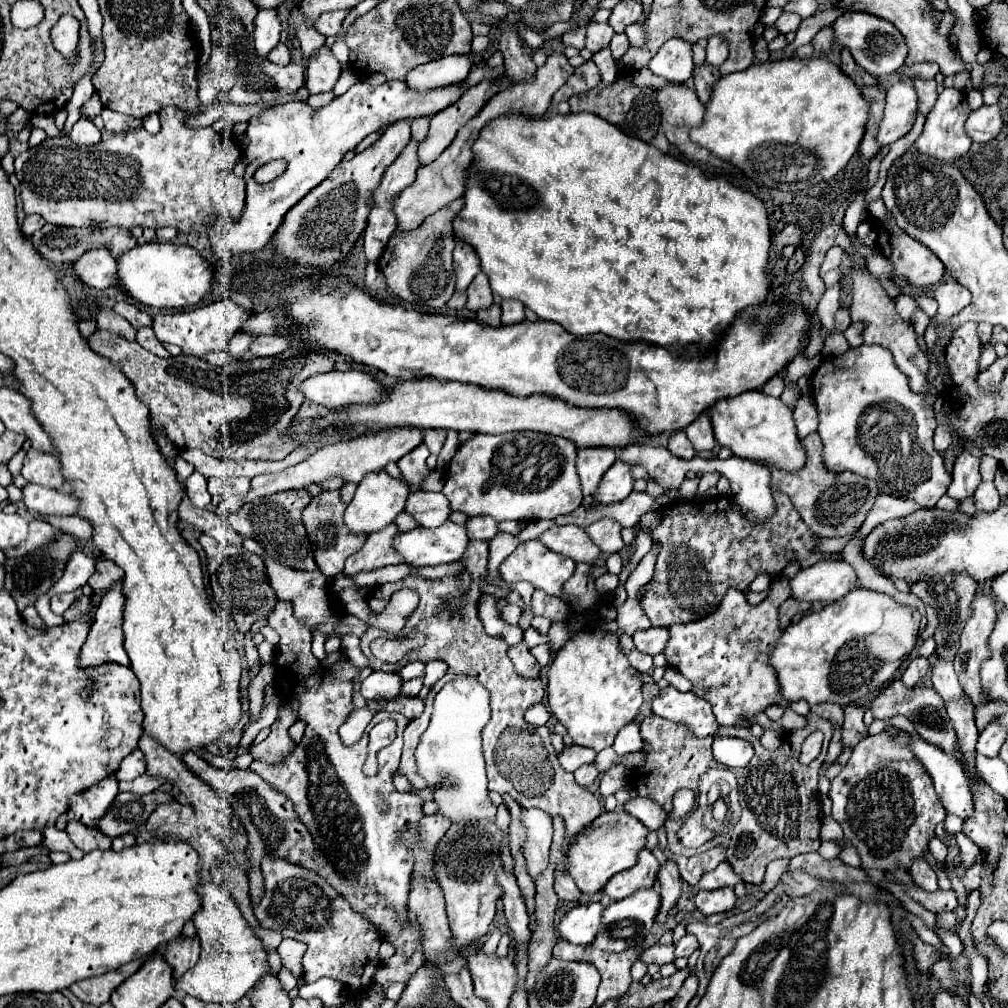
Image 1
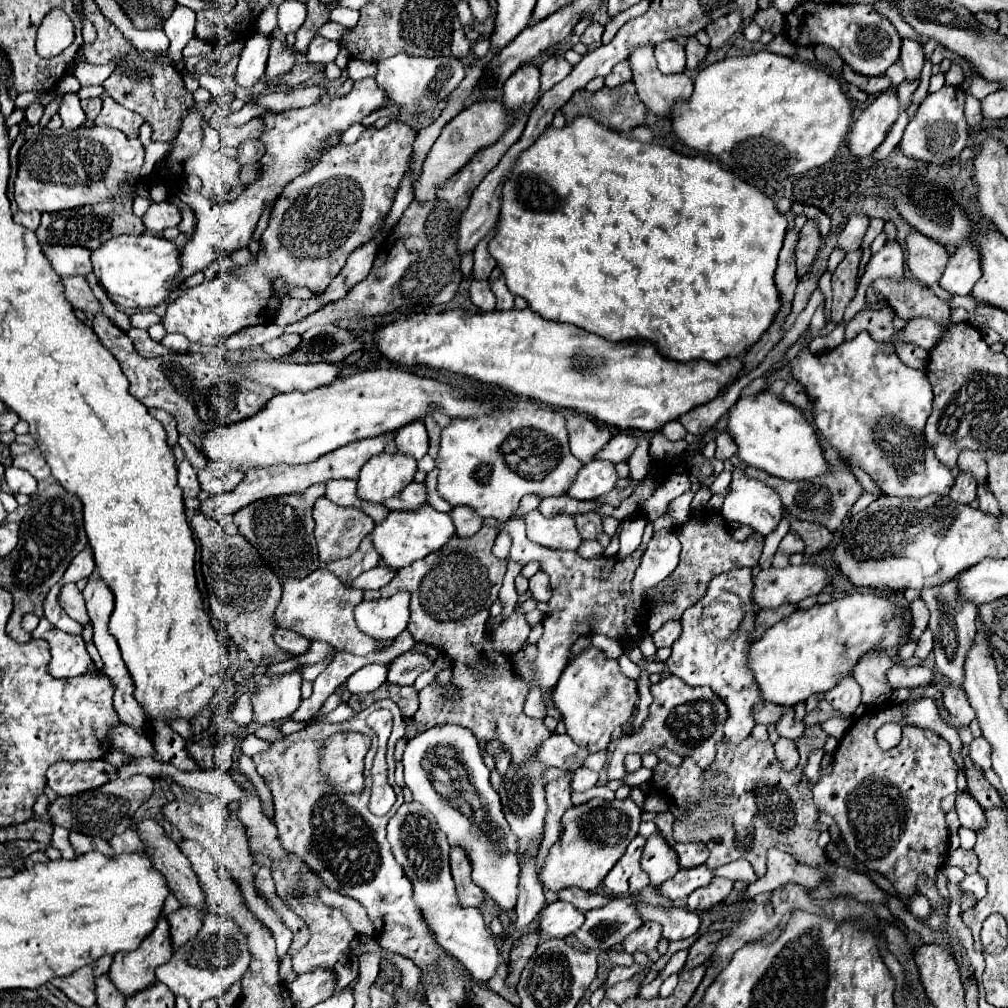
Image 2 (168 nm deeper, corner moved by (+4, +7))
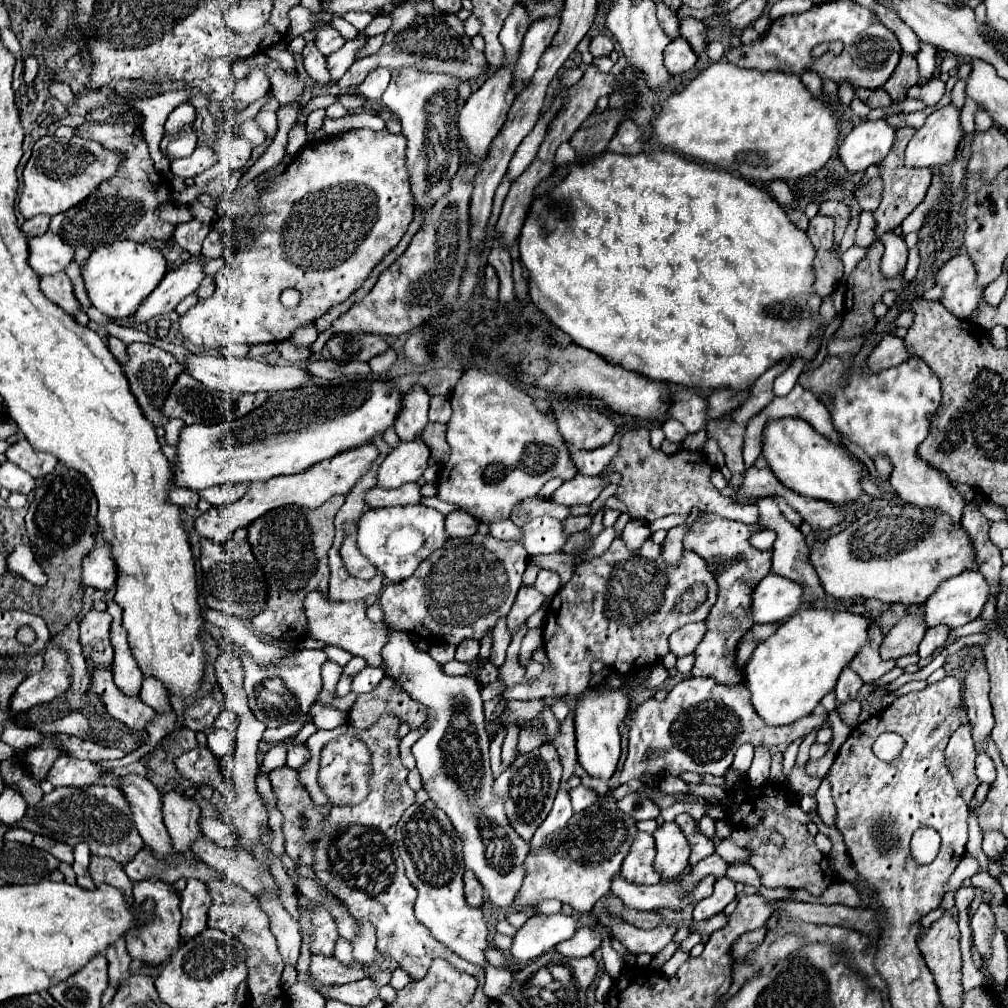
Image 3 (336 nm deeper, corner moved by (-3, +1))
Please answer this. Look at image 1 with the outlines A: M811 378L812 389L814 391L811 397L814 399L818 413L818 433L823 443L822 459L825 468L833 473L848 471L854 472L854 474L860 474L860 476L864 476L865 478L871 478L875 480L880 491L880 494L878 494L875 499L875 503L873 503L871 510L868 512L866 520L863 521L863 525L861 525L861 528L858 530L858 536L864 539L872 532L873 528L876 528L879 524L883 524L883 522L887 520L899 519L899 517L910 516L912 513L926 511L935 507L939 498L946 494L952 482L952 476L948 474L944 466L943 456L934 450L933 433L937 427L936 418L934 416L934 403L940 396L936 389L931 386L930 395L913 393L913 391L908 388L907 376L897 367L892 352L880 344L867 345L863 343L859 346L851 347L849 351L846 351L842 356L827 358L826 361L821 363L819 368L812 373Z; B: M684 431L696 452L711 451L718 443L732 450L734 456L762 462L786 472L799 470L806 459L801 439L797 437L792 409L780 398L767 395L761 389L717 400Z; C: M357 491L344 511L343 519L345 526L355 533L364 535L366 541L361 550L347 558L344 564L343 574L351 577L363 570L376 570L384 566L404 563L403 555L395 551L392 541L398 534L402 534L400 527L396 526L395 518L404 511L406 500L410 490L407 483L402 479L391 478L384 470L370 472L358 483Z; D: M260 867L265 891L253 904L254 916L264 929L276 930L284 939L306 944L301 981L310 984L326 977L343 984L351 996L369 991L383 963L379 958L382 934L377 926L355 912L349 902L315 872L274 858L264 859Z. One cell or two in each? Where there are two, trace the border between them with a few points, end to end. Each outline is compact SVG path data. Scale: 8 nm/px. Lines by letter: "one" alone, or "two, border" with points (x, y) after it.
A: two, border (880, 493), (909, 498), (917, 504), (928, 508)
B: two, border (704, 412), (709, 418), (716, 442)
C: two, border (393, 523), (388, 523), (377, 531), (372, 531), (365, 536)
D: one

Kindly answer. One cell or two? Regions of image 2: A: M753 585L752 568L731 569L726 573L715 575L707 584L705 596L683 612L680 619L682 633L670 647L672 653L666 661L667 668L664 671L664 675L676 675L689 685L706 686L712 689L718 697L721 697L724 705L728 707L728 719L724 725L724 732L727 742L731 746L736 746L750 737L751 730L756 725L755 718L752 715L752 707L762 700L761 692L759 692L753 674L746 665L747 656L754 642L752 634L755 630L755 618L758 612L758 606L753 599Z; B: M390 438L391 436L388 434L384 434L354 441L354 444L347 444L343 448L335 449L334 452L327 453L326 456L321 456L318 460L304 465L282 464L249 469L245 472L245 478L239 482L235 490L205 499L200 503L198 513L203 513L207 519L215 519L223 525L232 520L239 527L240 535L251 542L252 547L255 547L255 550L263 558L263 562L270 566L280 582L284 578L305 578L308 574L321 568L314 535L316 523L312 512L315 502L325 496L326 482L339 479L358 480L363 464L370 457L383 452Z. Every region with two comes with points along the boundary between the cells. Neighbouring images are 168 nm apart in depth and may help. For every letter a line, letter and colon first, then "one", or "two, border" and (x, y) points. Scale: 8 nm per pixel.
A: one
B: two, border (325, 484), (312, 484), (299, 493), (282, 494), (254, 500), (240, 508), (231, 519)

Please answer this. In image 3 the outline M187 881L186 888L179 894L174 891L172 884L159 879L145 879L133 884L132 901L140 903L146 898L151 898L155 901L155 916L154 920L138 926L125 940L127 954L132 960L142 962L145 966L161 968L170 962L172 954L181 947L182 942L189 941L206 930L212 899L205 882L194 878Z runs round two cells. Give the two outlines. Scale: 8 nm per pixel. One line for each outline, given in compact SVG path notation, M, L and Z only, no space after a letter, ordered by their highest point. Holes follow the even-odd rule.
M194 878L187 881L186 888L179 893L179 908L183 918L179 935L182 942L189 941L206 930L208 909L212 901L205 882Z
M145 879L133 884L132 901L140 903L146 898L155 901L154 920L138 926L137 930L129 934L128 939L125 940L126 950L132 960L142 962L145 966L161 968L161 966L170 962L172 954L182 944L179 929L183 918L179 908L179 894L174 891L172 884L164 883L159 879Z

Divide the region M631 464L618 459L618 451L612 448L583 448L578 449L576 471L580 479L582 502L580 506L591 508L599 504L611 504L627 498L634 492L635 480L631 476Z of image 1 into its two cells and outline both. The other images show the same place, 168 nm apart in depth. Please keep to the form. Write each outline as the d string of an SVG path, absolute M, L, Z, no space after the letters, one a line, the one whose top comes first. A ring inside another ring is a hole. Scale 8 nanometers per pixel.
M583 448L578 449L576 471L580 479L582 502L580 506L591 508L597 505L595 493L603 475L618 459L618 451L612 448Z
M617 459L607 470L595 493L595 501L599 504L611 504L627 498L634 492L635 480L631 476L631 464Z

